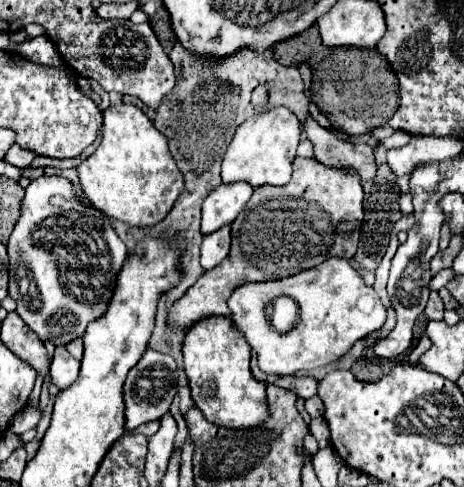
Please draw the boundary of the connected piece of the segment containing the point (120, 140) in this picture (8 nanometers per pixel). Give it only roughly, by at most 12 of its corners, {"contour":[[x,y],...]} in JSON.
{"contour":[[131,104],[103,112],[85,198],[155,226],[185,188],[165,136]]}

